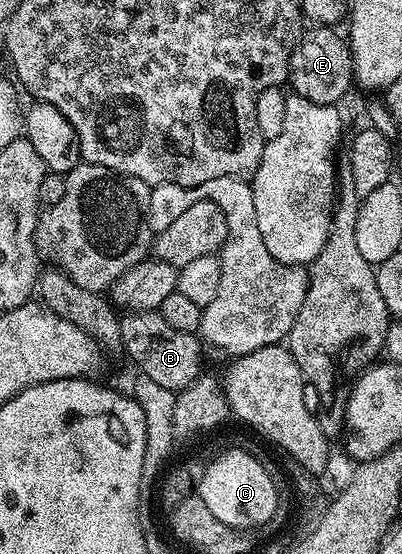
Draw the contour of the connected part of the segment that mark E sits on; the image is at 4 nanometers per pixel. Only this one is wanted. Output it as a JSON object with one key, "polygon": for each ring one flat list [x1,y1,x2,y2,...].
{"polygon":[[311,26,299,39,290,55,288,87,293,94,320,105,338,105,354,83,354,66,345,38,337,35,334,27]]}

